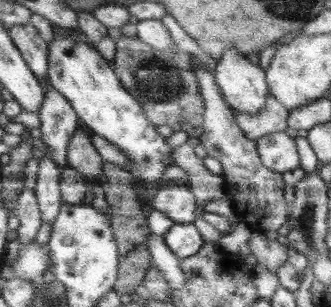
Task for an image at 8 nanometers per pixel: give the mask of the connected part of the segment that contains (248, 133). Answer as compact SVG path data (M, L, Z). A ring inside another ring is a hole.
M268 93L263 110L257 114L235 113L239 128L249 140L257 140L274 132L284 131L288 126L287 110L271 93Z

